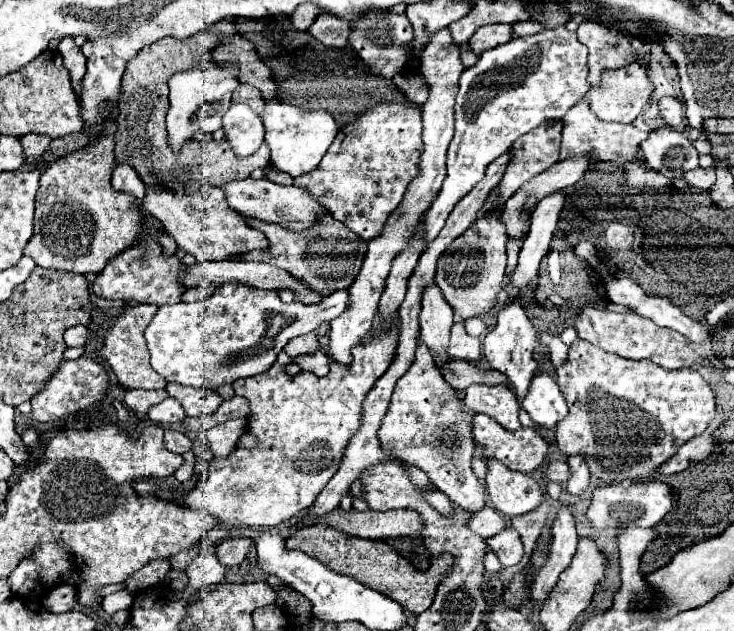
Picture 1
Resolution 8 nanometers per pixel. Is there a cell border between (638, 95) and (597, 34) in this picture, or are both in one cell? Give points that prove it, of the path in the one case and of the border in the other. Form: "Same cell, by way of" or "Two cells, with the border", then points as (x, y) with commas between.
Two cells, with the border (590, 89), (597, 87), (601, 83), (601, 76), (606, 71), (627, 67), (629, 64), (632, 64), (634, 63), (634, 61), (637, 61), (638, 57)

